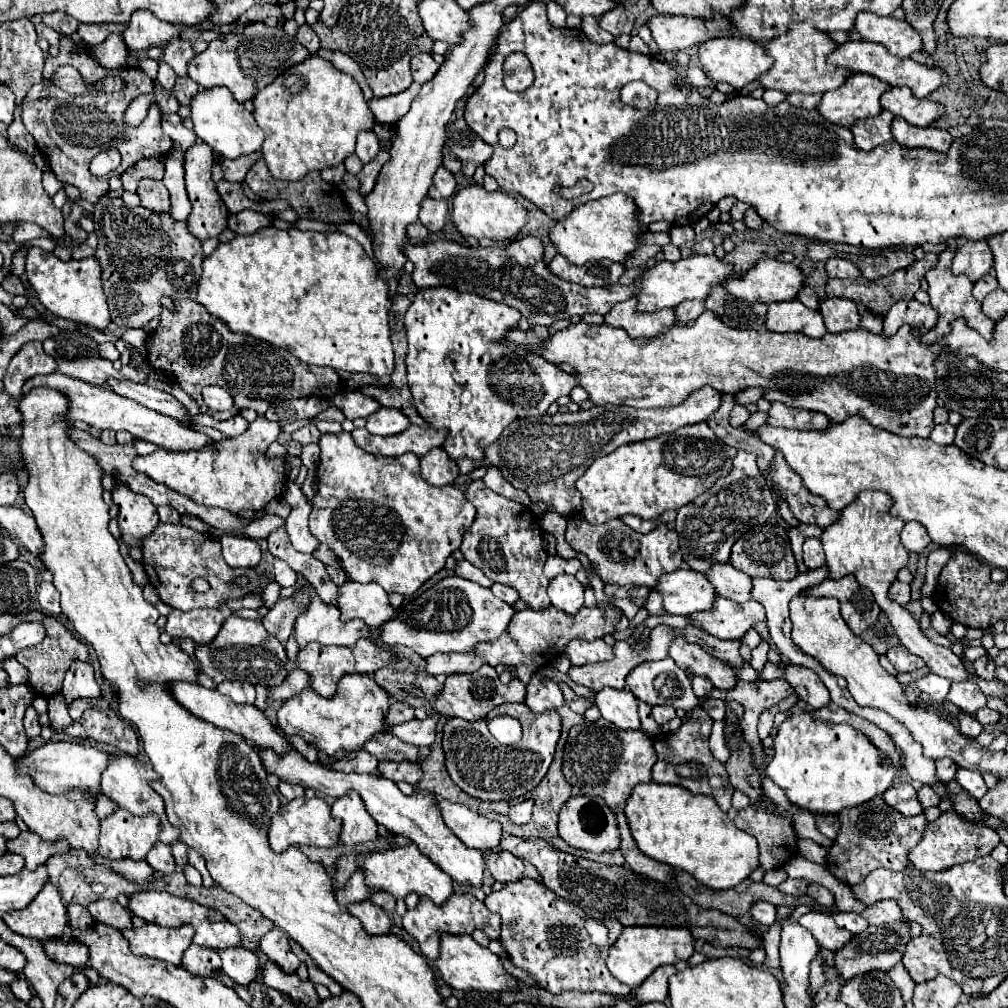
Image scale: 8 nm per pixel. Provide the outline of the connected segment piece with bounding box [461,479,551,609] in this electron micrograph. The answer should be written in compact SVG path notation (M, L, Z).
M481 479L473 481L467 487L465 495L477 509L477 517L467 529L461 545L461 553L465 555L465 559L471 565L479 567L491 581L513 587L521 595L521 599L529 603L531 609L543 609L551 605L547 597L549 579L543 575L547 553L543 549L539 521L531 513L531 509L497 495Z

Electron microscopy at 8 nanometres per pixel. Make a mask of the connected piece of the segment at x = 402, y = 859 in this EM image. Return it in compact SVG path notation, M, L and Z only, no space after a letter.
M411 843L407 847L395 847L385 853L371 853L363 863L365 881L375 891L383 891L393 895L395 899L405 899L409 893L417 893L419 897L429 897L435 905L443 905L453 893L453 881L447 873L443 873L437 865L433 865L423 853L419 853L417 845Z

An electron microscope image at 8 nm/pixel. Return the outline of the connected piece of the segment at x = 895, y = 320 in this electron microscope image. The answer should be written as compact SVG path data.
M915 299L911 301L897 301L889 313L885 315L885 327L883 327L883 335L893 335L897 333L897 329L907 323L913 325L917 329L931 329L937 321L937 311L931 305L923 305Z

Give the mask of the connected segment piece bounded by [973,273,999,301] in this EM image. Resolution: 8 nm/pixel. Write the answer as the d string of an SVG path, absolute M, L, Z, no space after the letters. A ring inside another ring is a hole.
M987 273L987 277L981 277L979 283L975 283L975 287L973 287L973 295L975 295L979 301L983 301L983 299L985 299L991 291L995 291L997 287L999 287L999 283L995 281L995 277Z

